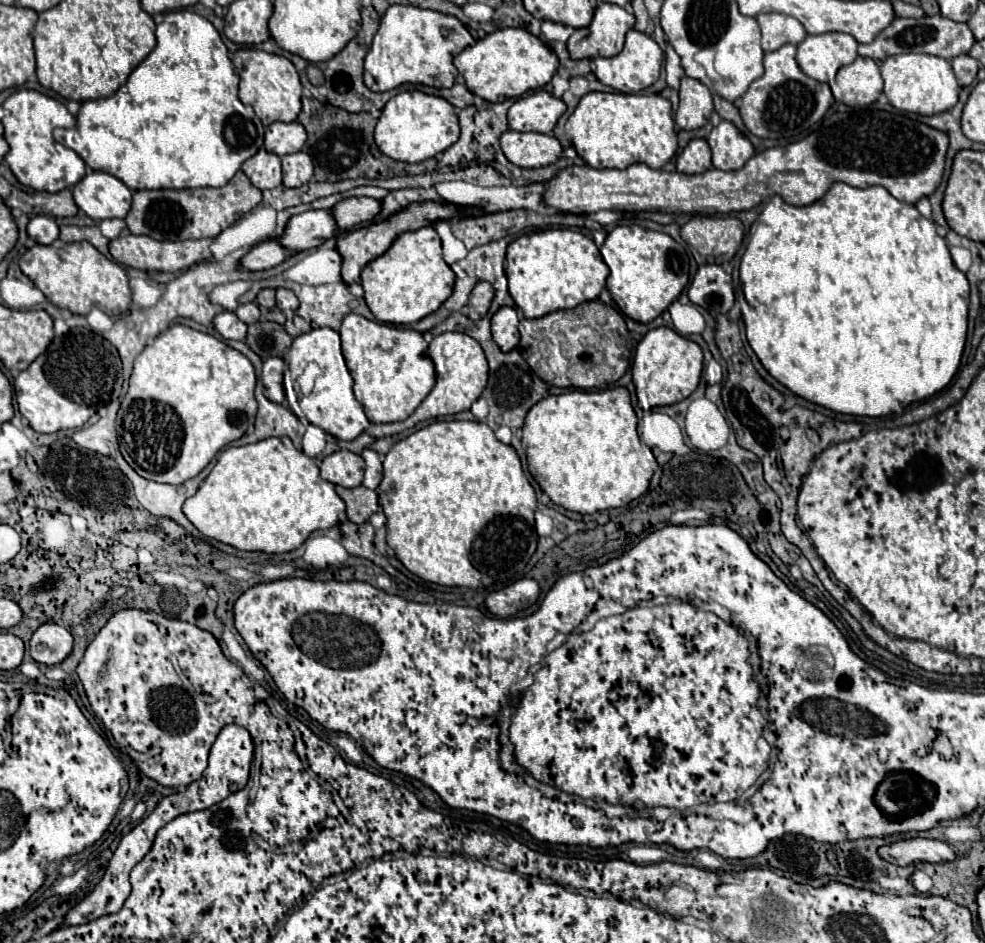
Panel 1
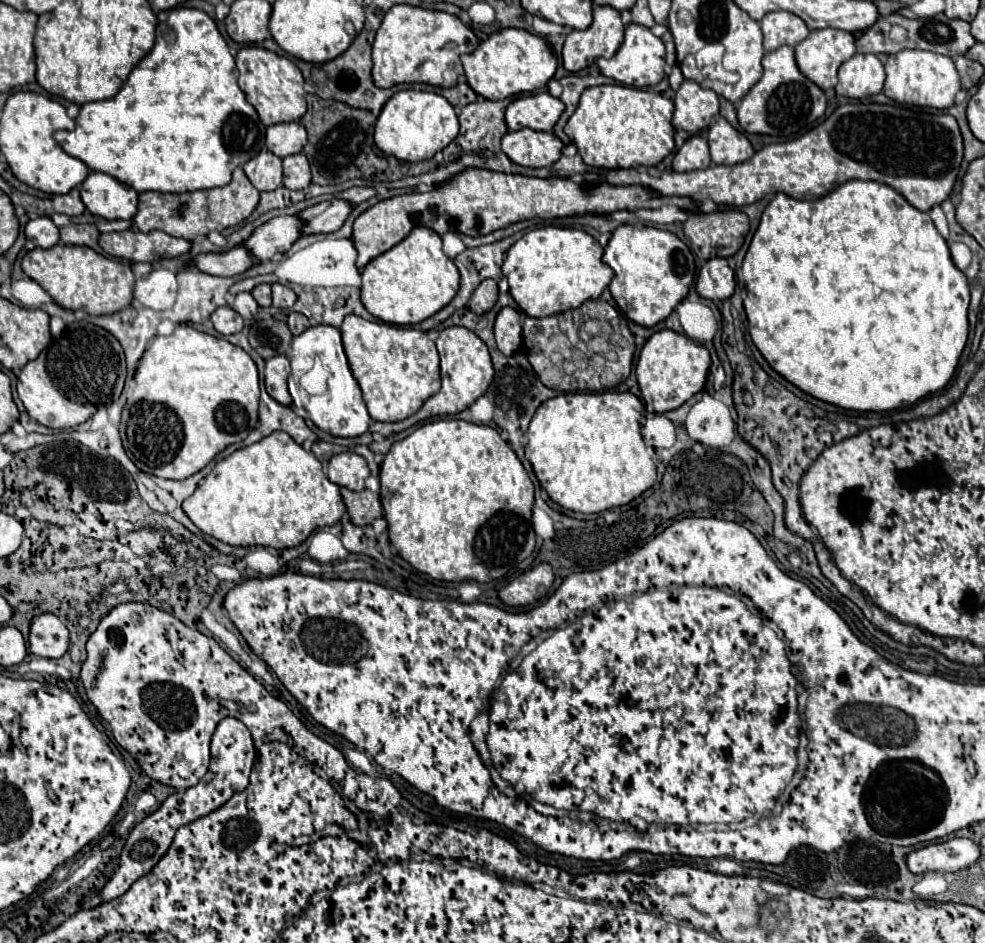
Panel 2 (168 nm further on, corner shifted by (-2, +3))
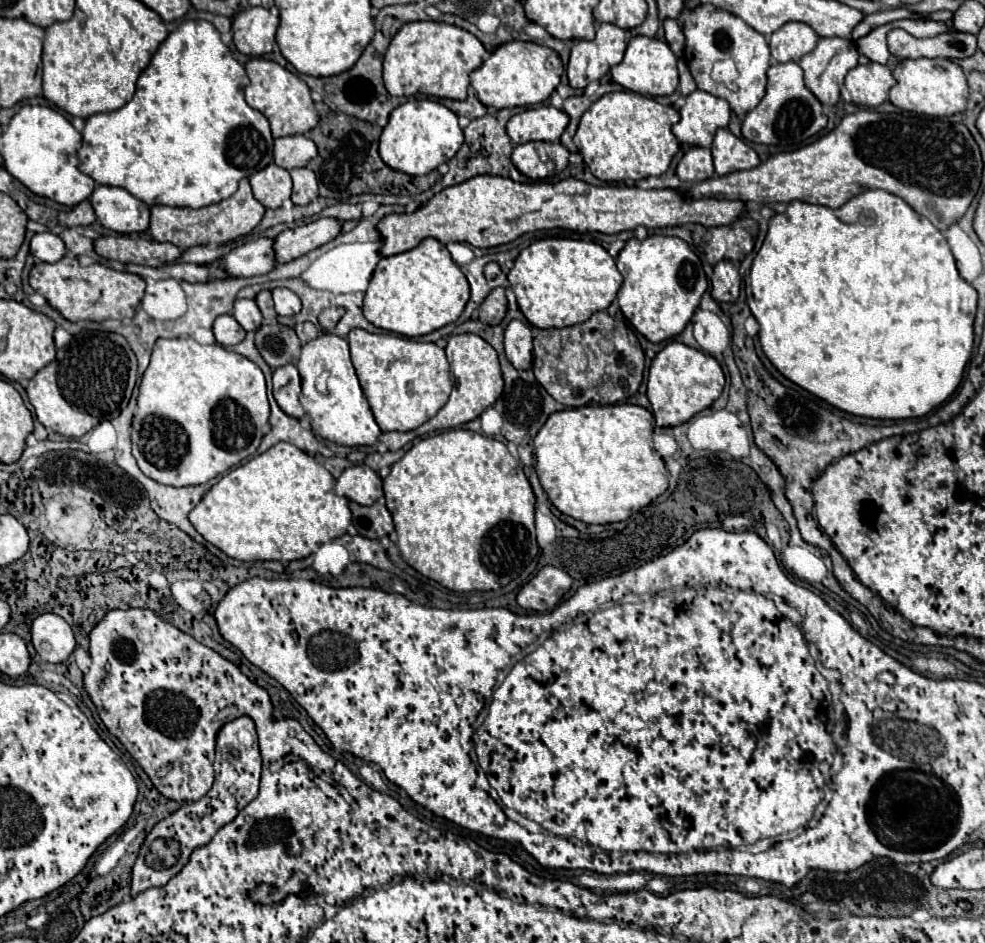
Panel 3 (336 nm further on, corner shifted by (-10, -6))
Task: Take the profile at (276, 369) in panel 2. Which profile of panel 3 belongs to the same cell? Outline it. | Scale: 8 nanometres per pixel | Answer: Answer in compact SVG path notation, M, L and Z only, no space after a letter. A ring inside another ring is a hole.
M286 364L286 366L276 368L272 384L274 384L274 398L276 398L278 406L288 416L302 418L304 410L302 410L302 404L298 400L298 396L300 396L300 376L298 376L296 366Z

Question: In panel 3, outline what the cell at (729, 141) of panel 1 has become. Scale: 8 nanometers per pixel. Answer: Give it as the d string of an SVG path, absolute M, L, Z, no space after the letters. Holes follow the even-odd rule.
M728 128L716 132L710 150L714 156L714 168L718 176L748 170L760 164L758 154L744 140L736 138Z

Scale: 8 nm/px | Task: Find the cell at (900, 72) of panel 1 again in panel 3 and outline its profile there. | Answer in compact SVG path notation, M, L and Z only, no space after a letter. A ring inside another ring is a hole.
M946 58L902 60L892 74L896 78L896 84L890 90L890 102L900 110L926 116L952 116L966 110L968 104L966 76L958 64Z

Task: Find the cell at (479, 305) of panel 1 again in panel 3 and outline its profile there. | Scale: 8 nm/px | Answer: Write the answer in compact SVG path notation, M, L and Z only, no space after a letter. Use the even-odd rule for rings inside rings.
M494 288L486 300L482 302L480 310L480 322L484 324L500 324L506 316L506 292L504 288Z

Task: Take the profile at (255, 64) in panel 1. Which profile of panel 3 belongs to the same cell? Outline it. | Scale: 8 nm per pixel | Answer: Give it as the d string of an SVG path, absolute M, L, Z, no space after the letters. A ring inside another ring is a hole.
M252 58L246 64L246 74L250 78L250 84L244 90L246 102L268 118L274 138L306 134L317 126L320 118L315 103L310 98L310 88L296 74L292 74L286 68L282 68L280 64L276 64L272 60L264 60L264 58Z

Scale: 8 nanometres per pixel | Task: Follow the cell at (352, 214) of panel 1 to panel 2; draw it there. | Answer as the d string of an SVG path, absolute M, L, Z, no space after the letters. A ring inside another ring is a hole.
M330 199L330 201L322 201L314 207L304 209L302 213L298 213L298 217L304 221L304 235L332 233L344 225L352 209L354 205L350 201Z

